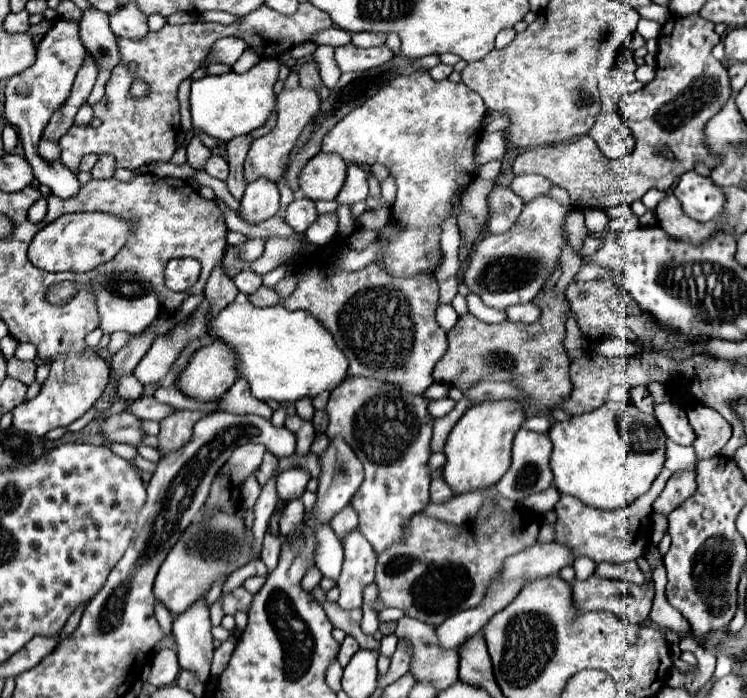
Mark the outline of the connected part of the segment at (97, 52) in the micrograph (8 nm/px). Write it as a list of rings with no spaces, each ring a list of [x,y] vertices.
[[[95,8],[85,10],[79,22],[79,36],[99,70],[113,70],[117,64],[121,64],[117,36],[111,32],[109,16],[105,12]]]

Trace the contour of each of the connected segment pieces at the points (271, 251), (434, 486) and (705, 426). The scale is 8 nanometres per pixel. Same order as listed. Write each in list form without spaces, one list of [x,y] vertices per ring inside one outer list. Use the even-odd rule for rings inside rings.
[[[269,238],[265,242],[265,252],[259,260],[255,260],[249,268],[257,274],[267,274],[279,264],[287,262],[291,256],[299,252],[297,238]]]
[[[437,470],[431,478],[431,500],[433,502],[443,502],[443,500],[449,500],[453,496],[451,488],[443,482],[443,476],[441,476],[441,470]]]
[[[693,404],[685,412],[697,432],[697,442],[693,444],[697,460],[719,454],[731,438],[731,424],[717,410],[703,404]]]

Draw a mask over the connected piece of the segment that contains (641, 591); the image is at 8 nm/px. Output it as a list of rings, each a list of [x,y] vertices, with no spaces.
[[[595,574],[589,576],[587,580],[575,580],[571,584],[571,588],[573,588],[573,606],[577,608],[577,612],[589,612],[589,610],[599,608],[599,610],[613,612],[627,624],[641,624],[647,620],[647,616],[651,612],[651,604],[653,604],[653,594],[655,594],[655,586],[651,582],[637,586],[637,584],[615,580],[615,578],[613,580],[599,578]]]

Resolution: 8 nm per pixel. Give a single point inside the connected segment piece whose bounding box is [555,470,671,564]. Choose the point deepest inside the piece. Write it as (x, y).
(619, 535)

